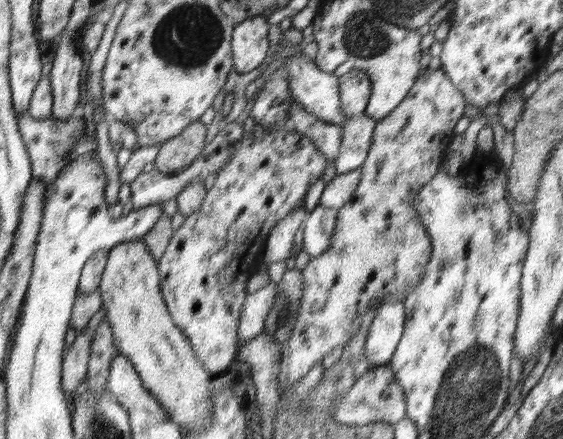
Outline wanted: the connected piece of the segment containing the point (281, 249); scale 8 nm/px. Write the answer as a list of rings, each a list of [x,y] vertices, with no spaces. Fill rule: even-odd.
[[[298,208],[297,210],[291,211],[290,214],[287,215],[286,218],[284,218],[281,222],[278,222],[273,228],[272,231],[268,234],[268,237],[266,238],[266,245],[265,245],[265,251],[264,251],[264,257],[263,260],[266,261],[268,265],[271,263],[276,263],[276,261],[284,261],[289,259],[290,262],[290,255],[294,248],[294,235],[296,231],[298,231],[298,227],[300,227],[300,223],[304,221],[304,218],[308,216],[308,213],[305,211],[304,208]]]

